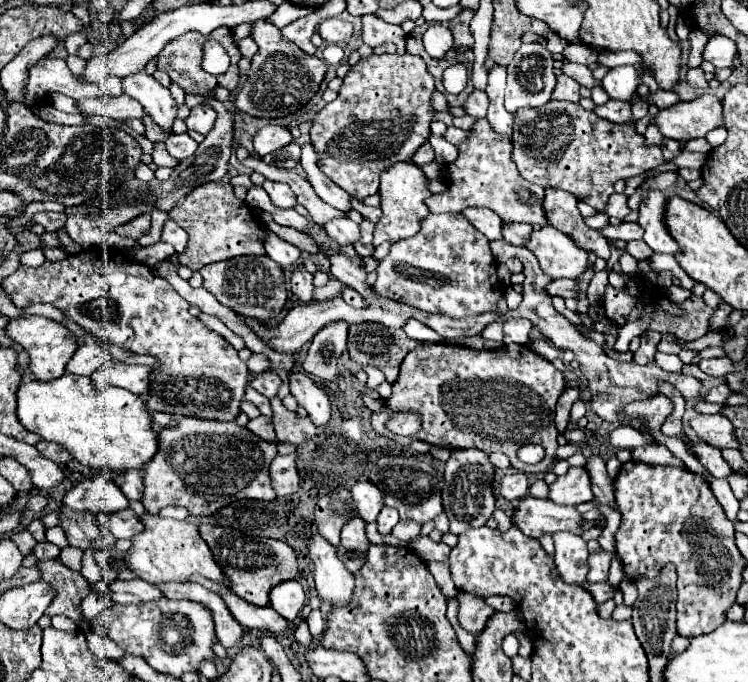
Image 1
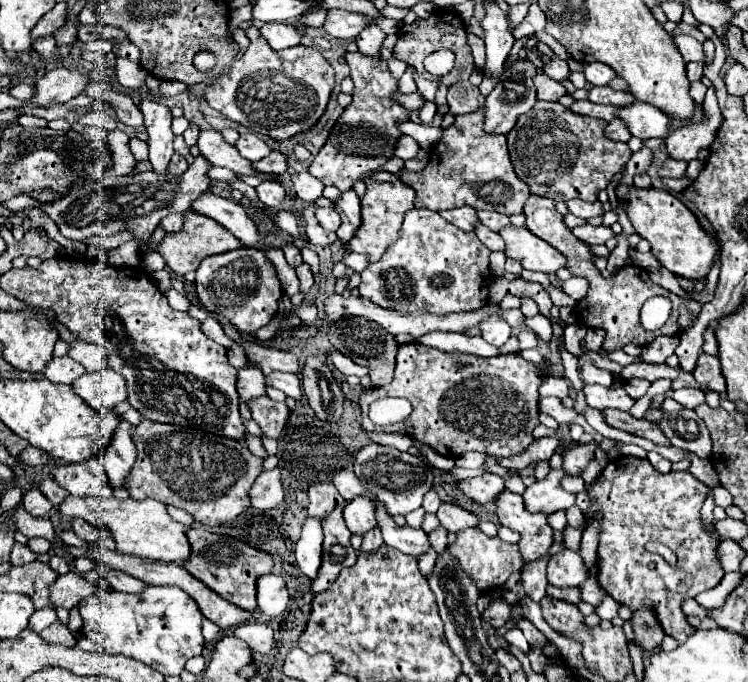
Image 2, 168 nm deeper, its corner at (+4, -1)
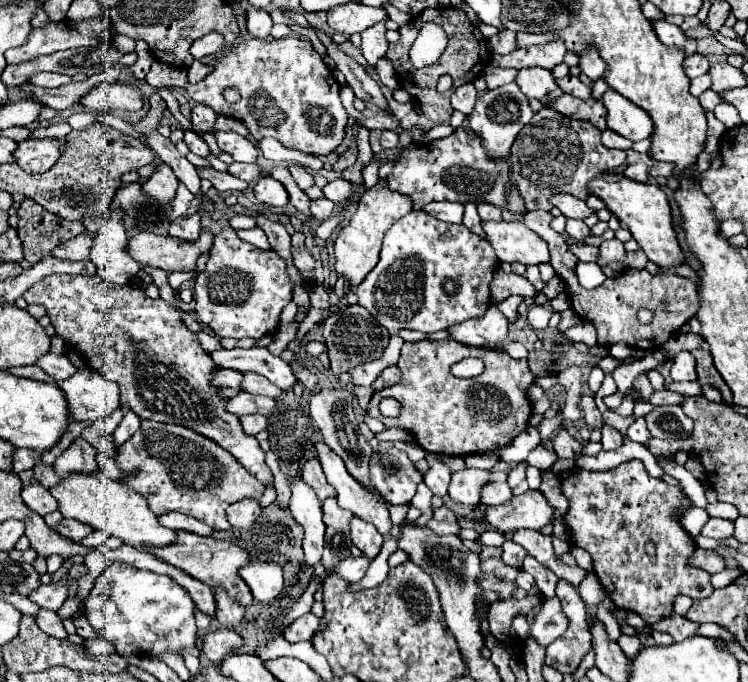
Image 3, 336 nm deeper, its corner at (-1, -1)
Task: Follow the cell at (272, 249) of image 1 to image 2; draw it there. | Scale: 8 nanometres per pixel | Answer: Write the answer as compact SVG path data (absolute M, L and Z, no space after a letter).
M209 190L197 196L191 202L191 210L197 214L203 214L215 222L219 222L223 228L227 228L243 246L257 246L261 240L259 230L251 222L251 218L245 214L245 210L227 198L219 198L211 194Z

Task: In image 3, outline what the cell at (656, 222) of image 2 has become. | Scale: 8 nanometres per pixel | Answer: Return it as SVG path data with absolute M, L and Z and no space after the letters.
M606 174L606 176L594 178L588 188L590 188L590 194L596 194L598 198L602 198L606 202L606 208L612 214L616 214L618 220L632 232L632 236L638 240L640 248L650 258L650 262L670 270L684 264L684 252L680 242L676 240L676 230L672 224L672 208L660 186L640 184L620 174Z

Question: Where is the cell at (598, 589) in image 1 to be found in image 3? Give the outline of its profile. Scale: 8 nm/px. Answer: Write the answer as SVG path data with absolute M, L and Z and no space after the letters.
M526 556L524 558L524 566L522 568L534 576L540 592L546 598L552 598L554 596L554 588L556 588L556 582L558 582L558 576L554 572L542 568L542 564L538 564L536 558L532 558L532 556Z

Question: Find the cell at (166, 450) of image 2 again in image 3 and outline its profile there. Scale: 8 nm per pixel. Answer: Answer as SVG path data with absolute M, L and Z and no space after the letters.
M142 420L140 430L126 444L118 448L116 466L126 474L122 482L126 482L136 492L140 492L148 500L148 506L156 516L176 510L206 522L214 530L230 530L230 522L226 518L226 508L230 504L242 498L260 498L264 492L262 482L258 482L254 474L250 474L228 450L218 446L214 440L190 428L176 426L176 424L160 424L154 420Z

